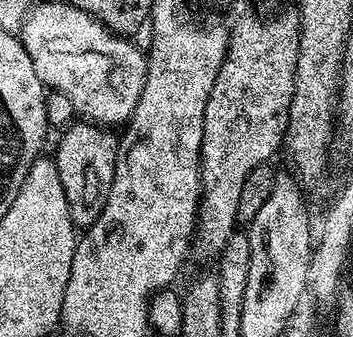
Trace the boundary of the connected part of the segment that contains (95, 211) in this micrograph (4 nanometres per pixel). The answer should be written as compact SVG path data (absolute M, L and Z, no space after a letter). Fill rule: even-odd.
M75 120L58 136L59 147L53 151L57 172L61 172L61 188L69 200L69 216L76 227L91 226L101 216L101 208L109 196L115 175L115 161L119 155L116 135L110 129L100 128L86 120Z

